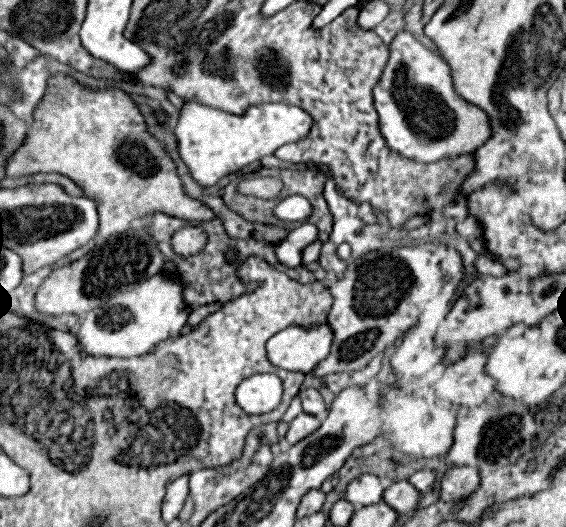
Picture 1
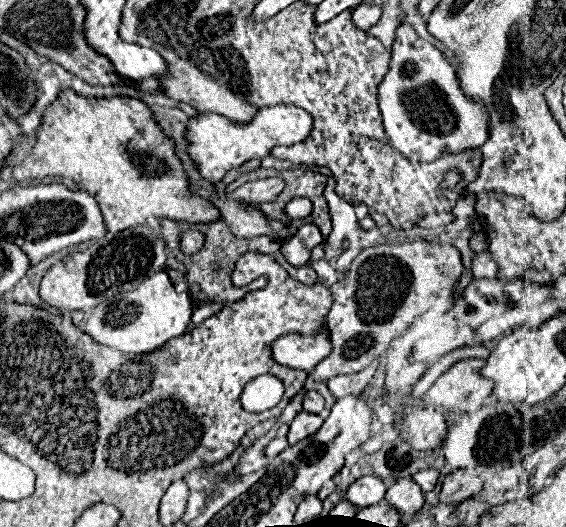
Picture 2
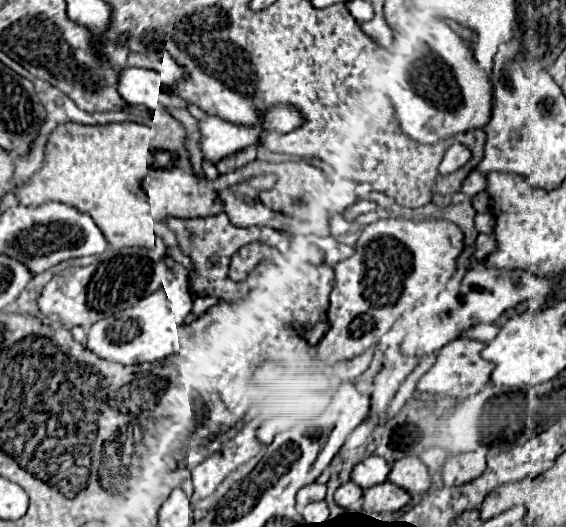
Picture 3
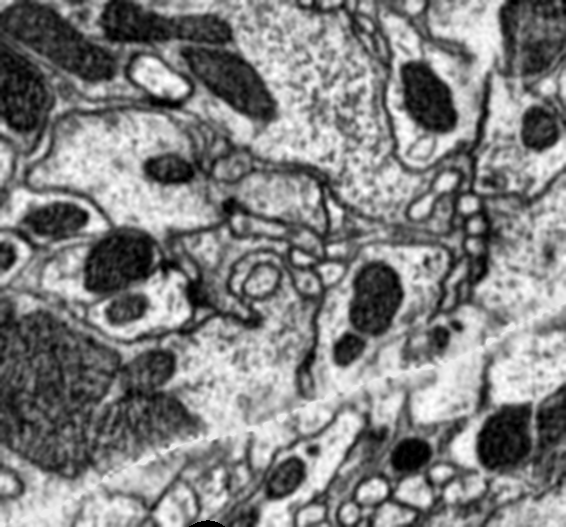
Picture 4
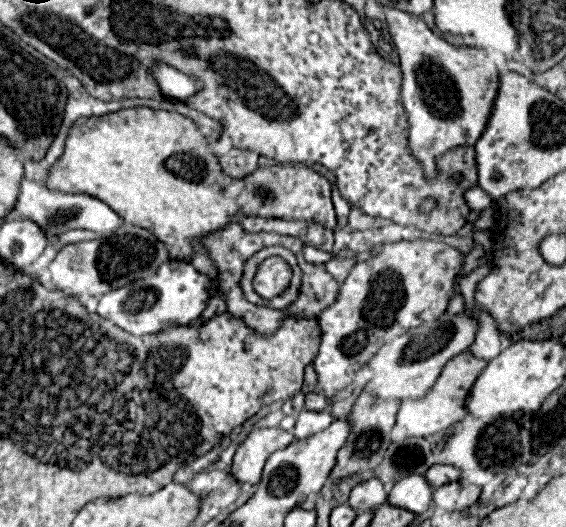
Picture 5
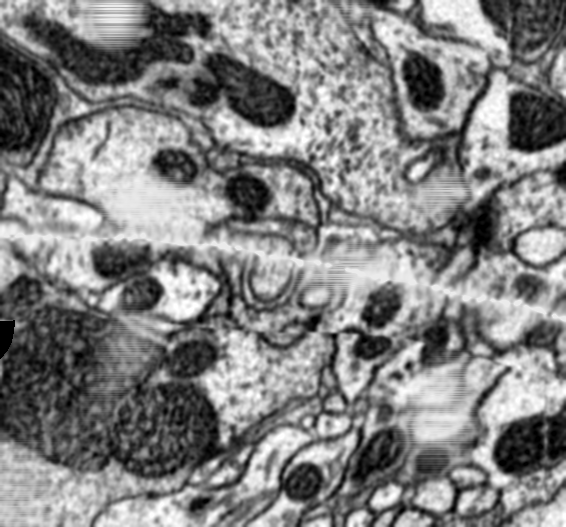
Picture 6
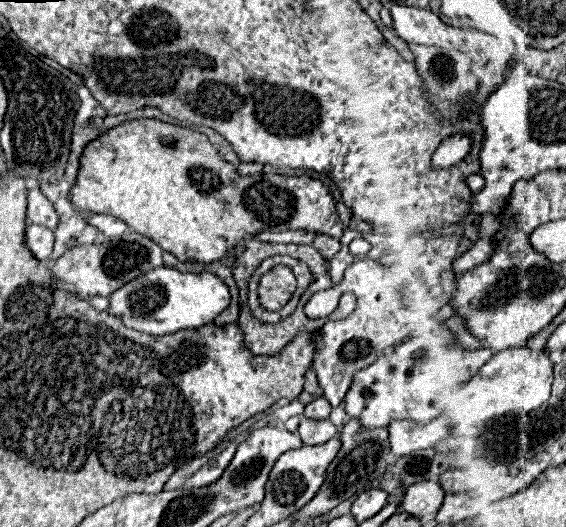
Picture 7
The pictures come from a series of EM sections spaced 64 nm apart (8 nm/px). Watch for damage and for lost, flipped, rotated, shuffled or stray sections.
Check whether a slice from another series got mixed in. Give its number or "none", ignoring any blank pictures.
none

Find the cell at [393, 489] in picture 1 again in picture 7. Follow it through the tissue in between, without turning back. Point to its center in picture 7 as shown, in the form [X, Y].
[422, 500]

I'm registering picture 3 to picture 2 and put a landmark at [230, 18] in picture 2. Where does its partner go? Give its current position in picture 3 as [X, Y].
[226, 11]

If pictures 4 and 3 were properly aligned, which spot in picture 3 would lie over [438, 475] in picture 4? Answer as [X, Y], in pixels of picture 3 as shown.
[435, 457]

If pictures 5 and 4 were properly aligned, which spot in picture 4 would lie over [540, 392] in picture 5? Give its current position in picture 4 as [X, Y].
[547, 389]

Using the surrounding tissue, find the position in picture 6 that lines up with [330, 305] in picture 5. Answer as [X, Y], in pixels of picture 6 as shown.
[327, 305]

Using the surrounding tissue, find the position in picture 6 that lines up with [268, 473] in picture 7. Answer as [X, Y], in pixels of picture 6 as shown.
[285, 467]

